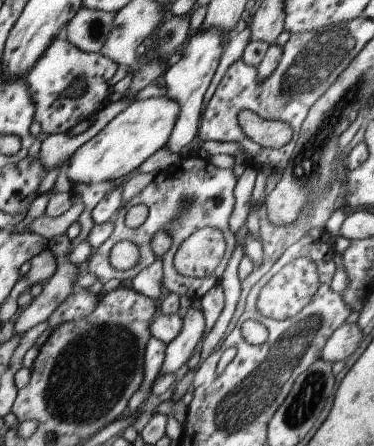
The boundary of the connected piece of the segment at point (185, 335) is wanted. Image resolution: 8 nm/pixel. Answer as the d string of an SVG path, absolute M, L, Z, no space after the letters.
M188 307L181 313L182 327L178 335L164 348L164 359L160 366L158 375L168 375L178 371L179 367L191 356L192 350L196 343L205 335L204 332L204 315L200 307Z

